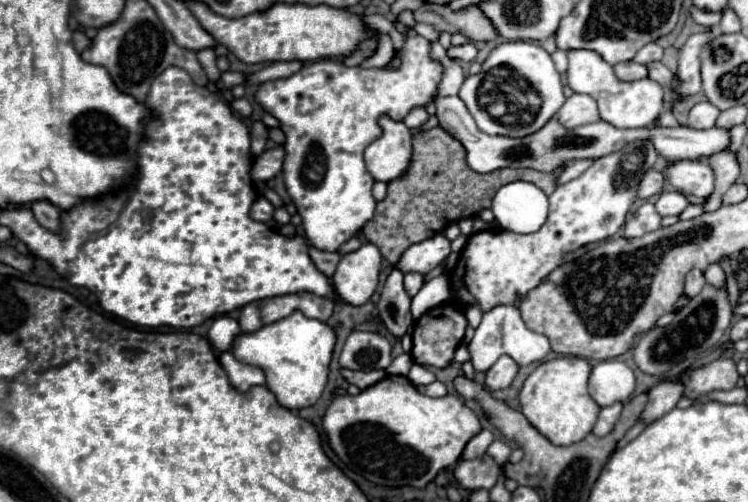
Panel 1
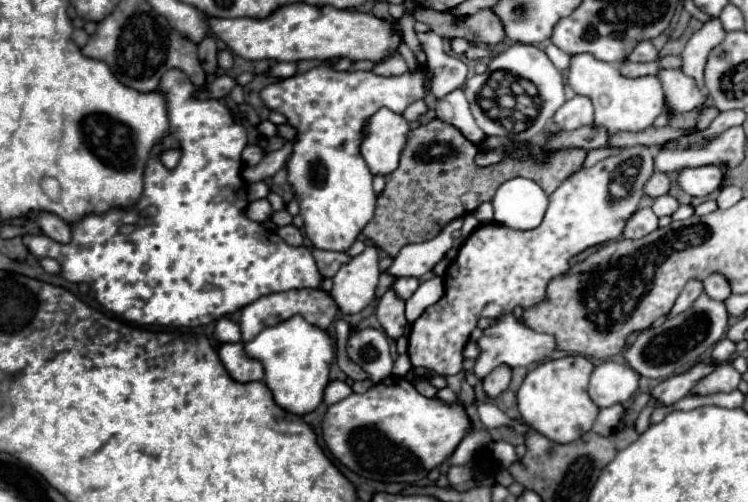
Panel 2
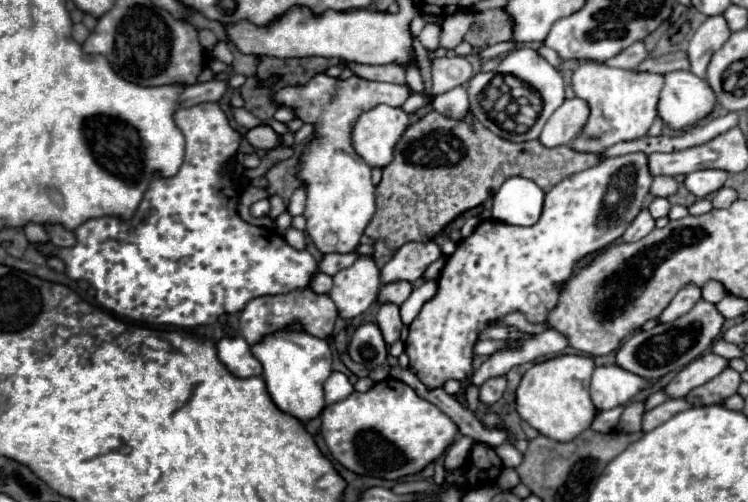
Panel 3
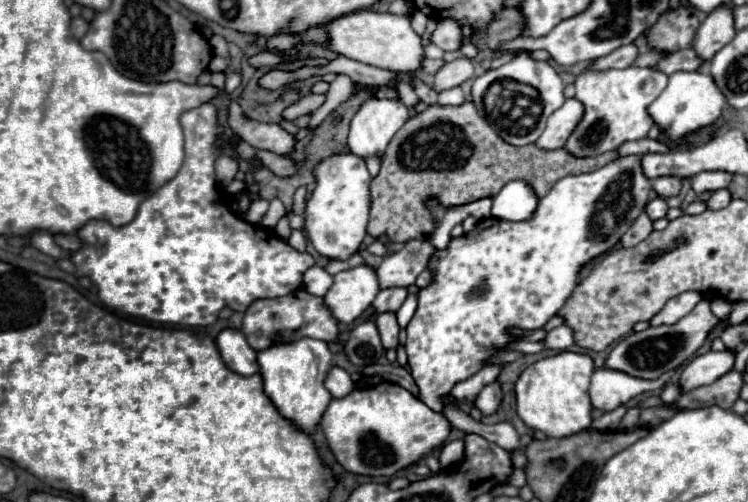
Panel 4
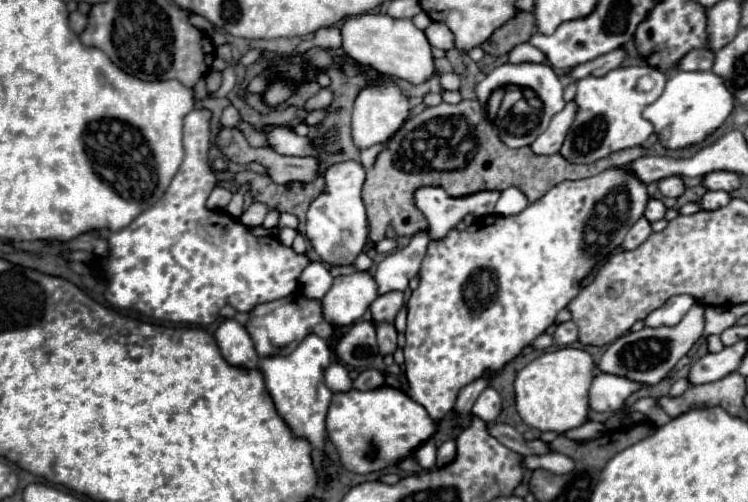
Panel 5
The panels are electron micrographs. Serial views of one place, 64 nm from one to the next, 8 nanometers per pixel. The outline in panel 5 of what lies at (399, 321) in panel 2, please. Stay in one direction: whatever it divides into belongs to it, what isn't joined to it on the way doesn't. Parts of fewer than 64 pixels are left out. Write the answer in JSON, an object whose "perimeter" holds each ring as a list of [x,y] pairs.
{"perimeter":[[[382,322],[376,326],[376,332],[378,332],[378,348],[380,348],[380,354],[386,356],[386,354],[392,354],[396,350],[396,328],[394,324],[390,322]]]}

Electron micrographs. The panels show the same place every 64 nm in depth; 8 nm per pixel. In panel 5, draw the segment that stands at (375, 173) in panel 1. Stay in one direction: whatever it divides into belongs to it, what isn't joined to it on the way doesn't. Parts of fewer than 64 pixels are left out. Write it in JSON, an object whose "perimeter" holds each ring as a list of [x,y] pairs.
{"perimeter":[[[388,82],[384,86],[366,86],[360,90],[354,102],[354,114],[352,114],[352,142],[358,150],[370,148],[374,144],[384,144],[392,138],[392,134],[404,124],[404,120],[410,114],[410,104],[404,92],[394,84]]]}

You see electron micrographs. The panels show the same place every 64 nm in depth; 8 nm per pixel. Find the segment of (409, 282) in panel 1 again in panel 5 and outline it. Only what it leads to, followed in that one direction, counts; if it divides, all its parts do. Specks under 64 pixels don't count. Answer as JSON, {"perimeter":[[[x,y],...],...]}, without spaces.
{"perimeter":[[[386,292],[386,294],[380,294],[372,306],[370,306],[370,312],[372,312],[372,320],[376,324],[384,322],[384,320],[394,320],[398,310],[404,306],[404,292]]]}

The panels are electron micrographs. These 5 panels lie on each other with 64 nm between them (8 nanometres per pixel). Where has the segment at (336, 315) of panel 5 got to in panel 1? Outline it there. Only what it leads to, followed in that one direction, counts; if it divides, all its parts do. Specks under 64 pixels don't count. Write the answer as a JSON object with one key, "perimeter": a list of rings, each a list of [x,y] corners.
{"perimeter":[[[362,244],[358,250],[344,254],[332,276],[338,296],[354,306],[368,302],[378,286],[380,264],[382,256],[374,244]]]}

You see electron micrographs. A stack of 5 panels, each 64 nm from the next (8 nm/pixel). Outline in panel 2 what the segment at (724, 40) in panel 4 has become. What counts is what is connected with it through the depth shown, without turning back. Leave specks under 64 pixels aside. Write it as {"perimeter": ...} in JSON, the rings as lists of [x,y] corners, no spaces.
{"perimeter":[[[710,20],[690,36],[686,48],[680,54],[680,58],[682,58],[680,70],[686,76],[694,78],[696,86],[700,90],[704,90],[704,60],[706,60],[708,52],[716,44],[720,44],[722,38],[724,38],[724,28],[720,28],[718,20]]]}

